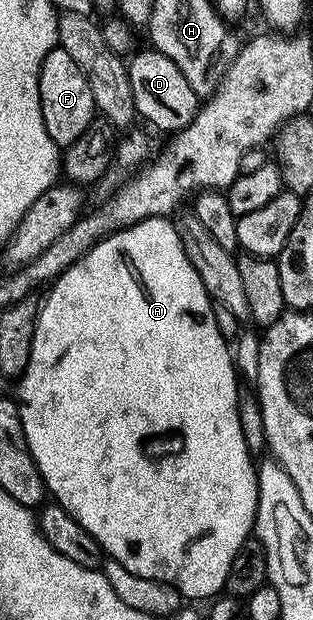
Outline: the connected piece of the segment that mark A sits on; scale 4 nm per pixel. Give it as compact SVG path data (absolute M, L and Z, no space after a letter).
M147 218L138 224L134 224L130 228L120 230L117 234L110 234L107 238L102 238L97 241L94 248L90 248L90 252L85 254L74 263L69 270L63 270L59 278L51 283L52 291L48 294L48 299L43 299L42 306L46 312L41 312L36 321L34 328L34 340L30 348L30 360L28 366L24 369L24 373L18 379L20 385L20 398L18 397L18 405L20 407L20 419L22 420L22 428L26 436L26 444L30 448L30 452L34 456L34 460L38 464L38 468L44 477L44 485L47 493L60 505L60 507L68 512L70 517L81 525L96 541L103 553L109 559L122 564L127 571L137 574L140 577L146 577L147 580L165 582L171 586L173 591L181 599L184 598L208 598L219 595L226 587L226 576L230 572L230 564L234 564L234 556L238 556L240 549L244 547L245 542L249 541L250 535L253 533L256 525L256 505L258 504L258 477L257 467L254 465L253 455L249 454L246 448L246 440L242 436L242 424L238 420L238 400L240 399L240 390L236 386L236 378L238 379L238 371L234 361L233 351L226 343L226 335L220 331L216 323L216 317L212 311L214 305L209 298L206 288L202 284L202 276L198 276L198 272L190 264L190 260L184 251L184 245L180 239L180 234L176 231L176 222L168 218Z

